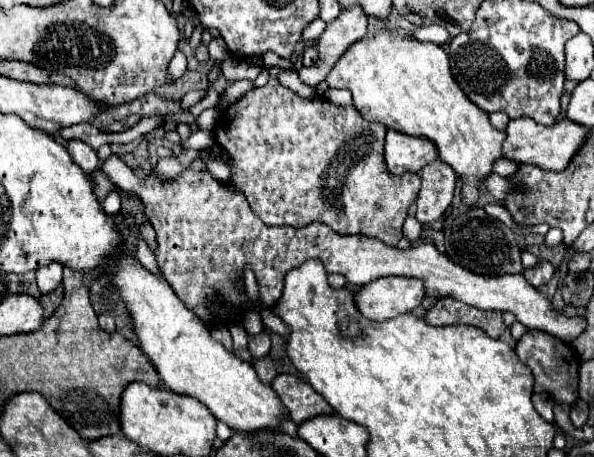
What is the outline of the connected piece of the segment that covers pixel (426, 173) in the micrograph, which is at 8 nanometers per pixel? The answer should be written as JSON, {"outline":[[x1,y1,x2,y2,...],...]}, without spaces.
{"outline":[[432,162,422,170,422,188,418,194,416,220,432,224,444,216,456,188,456,172,446,162]]}

